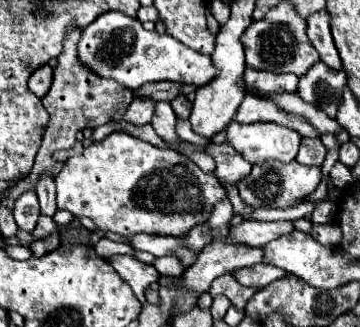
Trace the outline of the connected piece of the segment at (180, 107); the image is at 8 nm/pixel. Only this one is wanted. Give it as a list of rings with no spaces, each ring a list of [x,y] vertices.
[[[177,95],[177,97],[171,101],[171,107],[173,107],[173,111],[175,111],[175,115],[177,115],[179,119],[187,119],[187,117],[191,115],[191,103],[187,101],[185,95]]]

